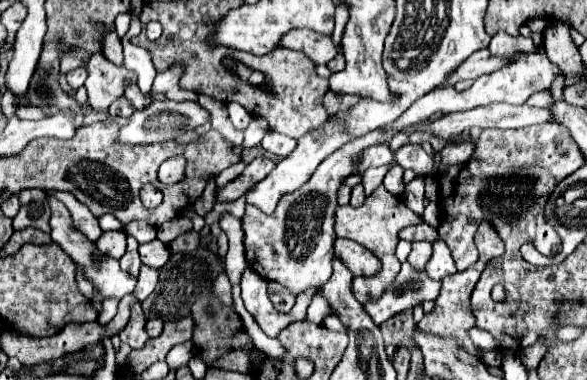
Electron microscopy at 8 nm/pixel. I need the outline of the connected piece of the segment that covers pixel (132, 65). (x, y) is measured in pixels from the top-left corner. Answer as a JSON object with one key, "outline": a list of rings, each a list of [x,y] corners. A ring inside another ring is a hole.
{"outline":[[[133,18],[130,28],[122,39],[123,53],[125,53],[125,67],[129,71],[137,73],[137,85],[143,93],[149,93],[153,87],[153,79],[157,75],[151,53],[147,53],[147,49],[137,47],[131,43],[131,36],[137,36],[141,32],[140,18]]]}

